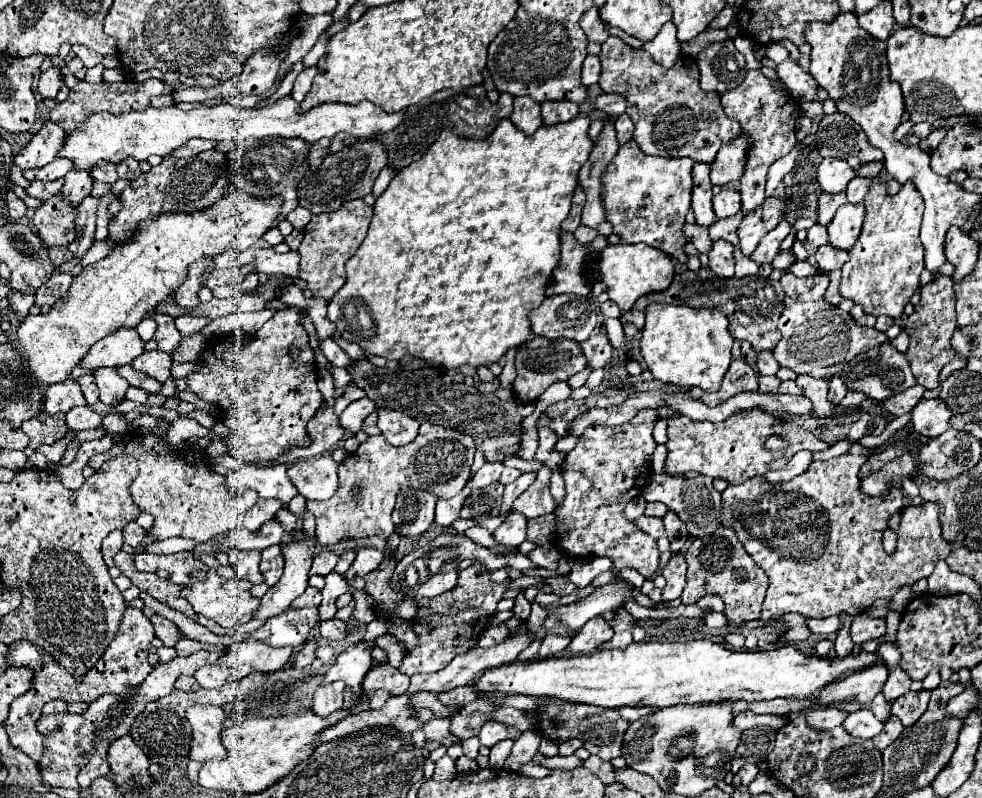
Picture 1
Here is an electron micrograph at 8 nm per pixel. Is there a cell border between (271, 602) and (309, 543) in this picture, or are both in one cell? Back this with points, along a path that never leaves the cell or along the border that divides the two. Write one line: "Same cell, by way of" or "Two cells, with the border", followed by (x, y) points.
Same cell, by way of (273, 604), (299, 566)

